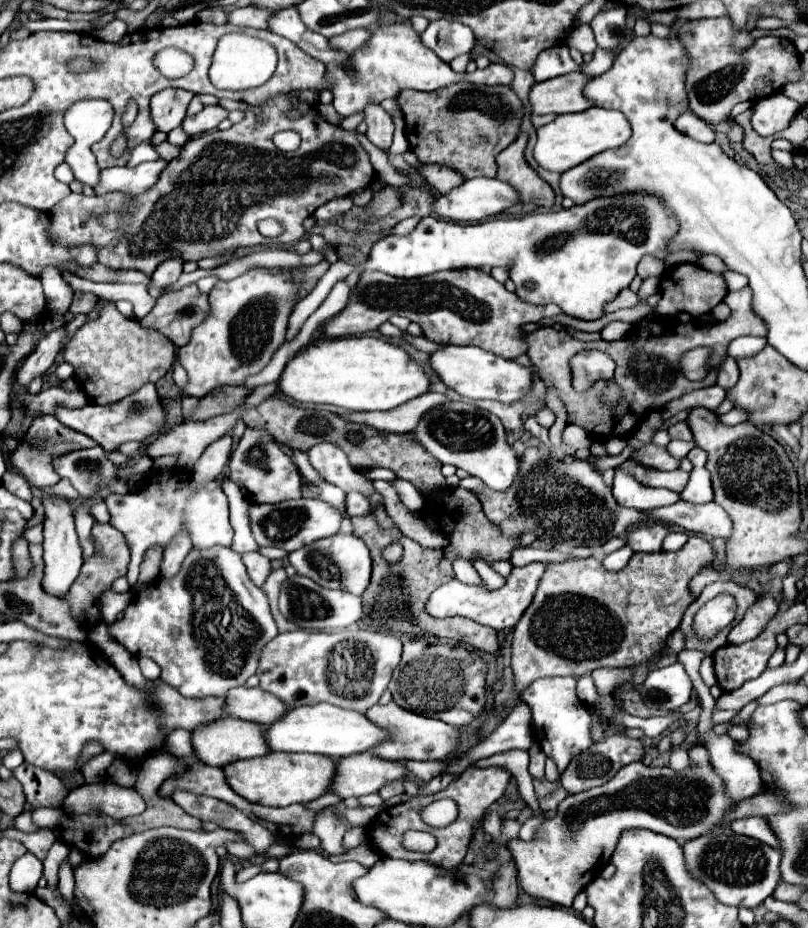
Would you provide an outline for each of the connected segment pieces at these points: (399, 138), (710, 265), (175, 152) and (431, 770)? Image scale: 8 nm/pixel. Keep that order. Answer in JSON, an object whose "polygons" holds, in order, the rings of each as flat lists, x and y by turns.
{"polygons":[[[399,110,399,118,395,120,395,138,393,138,393,144,389,148,389,156,397,156,397,154,405,154,409,150,409,142,405,138,405,122,403,122,403,116,401,116,401,110]],[[705,254,705,256,701,256,701,258,699,258,699,264,701,264,705,270,717,272,717,274,723,274,725,270,729,270,729,268,725,266,725,262,723,262,719,256,715,256,715,254]],[[161,142,161,144,153,144,153,148,155,148,155,152,159,152,159,156,163,158,163,160,167,160,167,162,171,162,173,158,177,158,179,156,179,146,173,146,173,144,169,144,169,142]],[[405,760,405,764,409,764,409,770,411,770,415,776,419,776,421,780,425,780,425,782,429,782,429,780,435,778,435,776,439,776,439,774,443,772,443,768,445,768,443,762,417,762,417,760]]]}

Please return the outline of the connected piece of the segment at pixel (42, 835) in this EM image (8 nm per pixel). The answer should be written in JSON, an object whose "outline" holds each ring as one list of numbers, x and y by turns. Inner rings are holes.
{"outline":[[9,828,9,830,3,830,3,838,13,838,13,840,23,842,25,848,31,854,35,854,39,860,45,860,49,848,53,846,53,832,51,830,35,830,31,834,27,834,17,828]]}

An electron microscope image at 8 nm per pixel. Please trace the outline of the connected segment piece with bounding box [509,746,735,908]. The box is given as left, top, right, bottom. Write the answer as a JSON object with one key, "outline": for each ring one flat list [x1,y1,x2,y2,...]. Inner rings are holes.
{"outline":[[693,746,689,754,697,754,697,766,689,766,677,772,677,782,675,782,675,770,671,768,649,768,643,762,633,762,621,768,607,784,599,788,591,788,587,792,567,796,557,806,557,814,553,818,545,818,541,826,537,826,533,840,529,842,523,842,519,838,511,840,509,850,517,864,517,876,519,876,521,888,533,898,543,898,557,906,571,908,573,898,585,888,585,884,589,884,597,876,599,870,607,866,621,832,631,828,645,828,657,834,671,836,679,842,685,842,711,832,715,826,723,826,735,802,725,794,725,784,721,776,715,772,715,768,711,766,707,748]]}

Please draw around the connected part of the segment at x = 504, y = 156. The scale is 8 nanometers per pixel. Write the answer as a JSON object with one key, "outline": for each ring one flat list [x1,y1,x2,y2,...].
{"outline":[[519,134,519,138,509,144,503,152,497,156,497,176,499,180,511,184,517,188,521,202,533,202,543,208,551,208,555,204,555,194,547,182,543,182,525,162,523,152,527,146,527,134]]}

